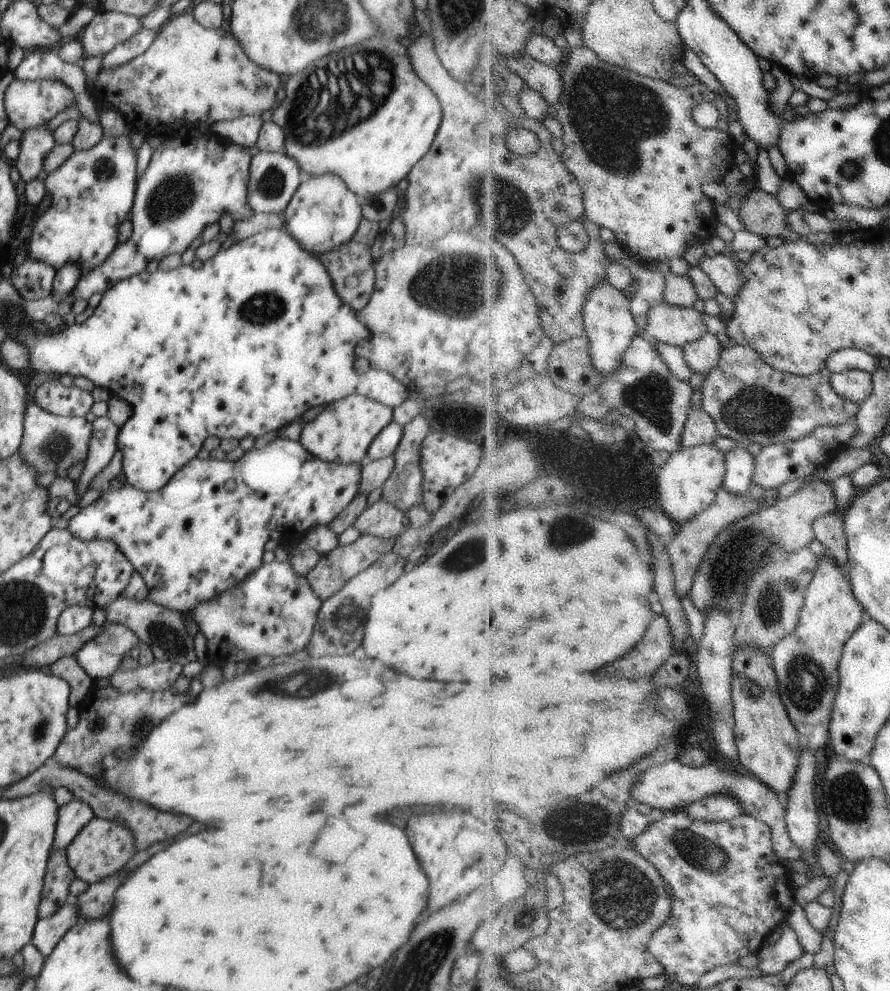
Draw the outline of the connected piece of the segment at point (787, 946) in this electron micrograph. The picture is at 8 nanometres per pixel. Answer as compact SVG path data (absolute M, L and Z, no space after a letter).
M790 920L782 925L782 930L781 939L772 946L764 944L758 955L759 969L766 975L782 974L792 962L796 962L806 954L799 934L790 926Z

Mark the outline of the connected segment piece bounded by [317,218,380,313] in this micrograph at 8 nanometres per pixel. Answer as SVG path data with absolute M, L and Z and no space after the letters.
M362 218L360 226L356 228L356 234L352 236L352 240L348 240L344 246L340 246L338 249L317 256L320 264L327 268L340 300L343 300L343 303L347 304L348 308L356 313L368 304L372 290L374 290L374 260L371 250L374 242L376 242L376 236L379 234L378 228L380 226L377 222Z

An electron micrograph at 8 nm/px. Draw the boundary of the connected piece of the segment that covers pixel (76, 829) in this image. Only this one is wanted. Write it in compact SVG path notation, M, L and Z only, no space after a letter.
M72 799L58 809L55 839L52 848L58 852L74 840L84 825L96 816L94 809L82 799Z

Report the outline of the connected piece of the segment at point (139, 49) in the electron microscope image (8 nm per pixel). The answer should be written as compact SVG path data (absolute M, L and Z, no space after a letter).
M140 29L134 36L122 42L122 44L118 44L112 52L105 54L100 68L102 70L110 70L110 68L116 68L116 66L128 64L130 60L134 60L136 56L144 54L150 48L156 35L157 32L154 32L154 30Z

